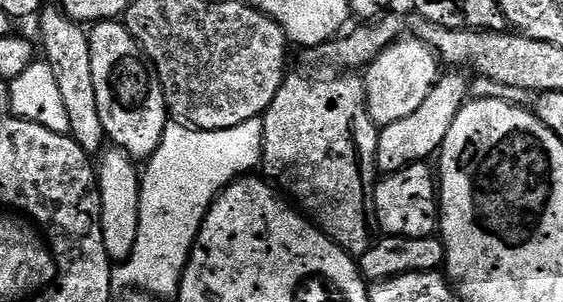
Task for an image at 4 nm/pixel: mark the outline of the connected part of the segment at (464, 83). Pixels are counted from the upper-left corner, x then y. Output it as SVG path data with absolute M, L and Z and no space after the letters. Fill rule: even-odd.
M440 74L435 88L429 93L429 97L425 97L425 101L421 101L420 107L414 113L409 113L409 117L401 117L401 121L393 121L380 130L375 154L376 168L384 176L389 176L414 163L430 160L430 155L432 158L443 146L449 133L449 125L453 125L457 113L463 108L468 91L469 79L466 74Z

